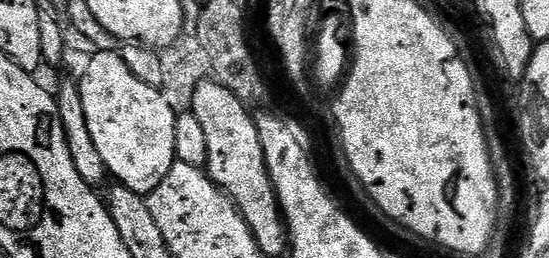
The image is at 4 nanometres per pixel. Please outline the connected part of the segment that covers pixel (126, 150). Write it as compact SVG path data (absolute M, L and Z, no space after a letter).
M97 51L85 61L86 68L82 71L82 80L77 80L76 86L80 93L80 105L84 113L84 121L88 127L90 140L96 153L104 161L107 172L115 175L121 186L139 193L149 193L156 185L160 185L162 178L169 173L175 163L174 158L174 121L176 111L170 108L167 96L152 85L144 85L140 77L132 77L128 65L124 65L119 52Z

